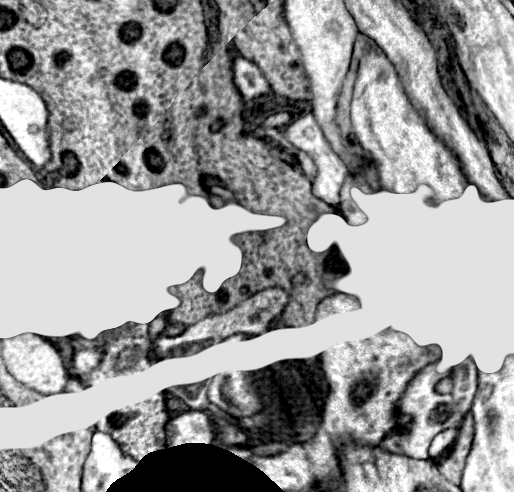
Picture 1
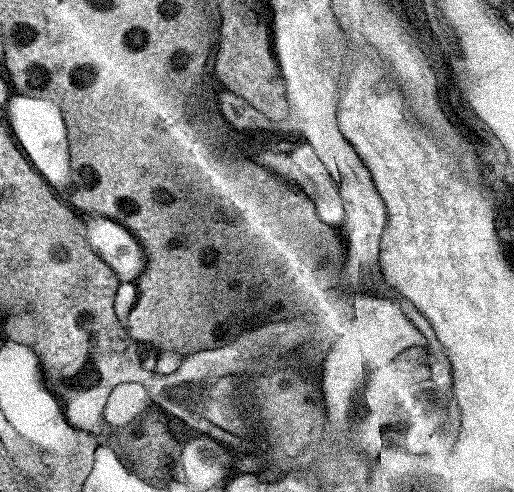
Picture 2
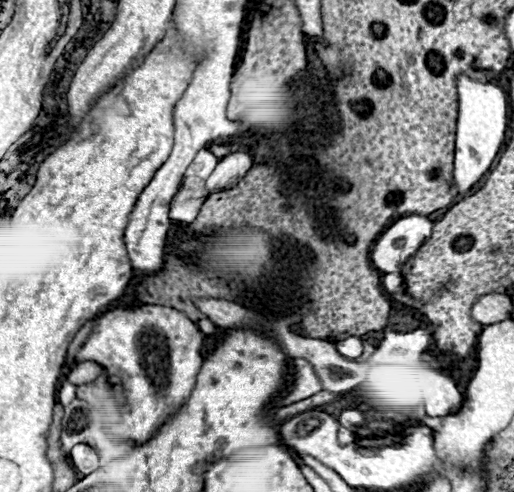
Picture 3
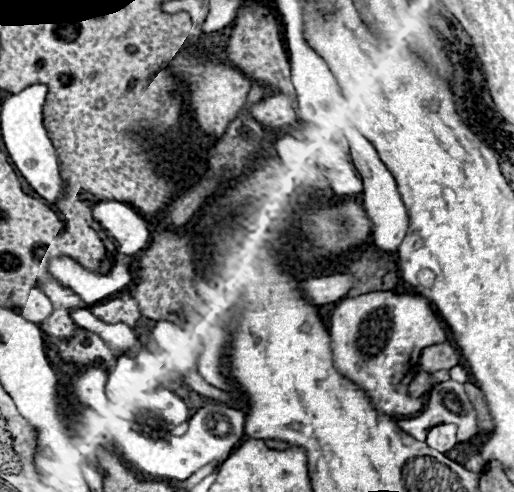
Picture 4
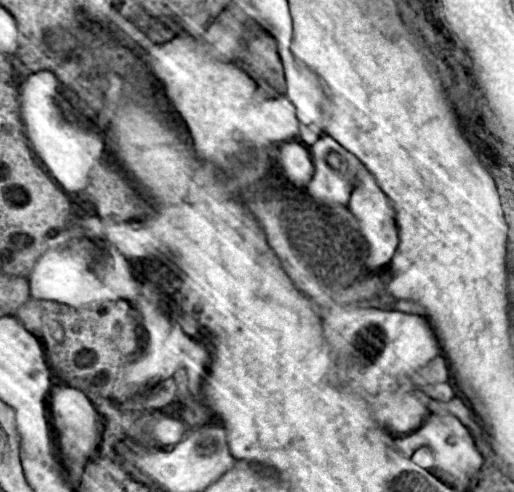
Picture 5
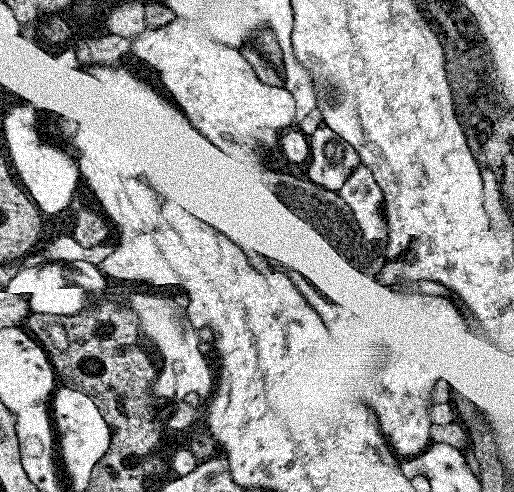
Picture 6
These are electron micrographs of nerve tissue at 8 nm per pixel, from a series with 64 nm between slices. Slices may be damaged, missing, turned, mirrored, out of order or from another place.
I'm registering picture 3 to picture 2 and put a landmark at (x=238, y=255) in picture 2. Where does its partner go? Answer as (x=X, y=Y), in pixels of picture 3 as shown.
(x=284, y=249)

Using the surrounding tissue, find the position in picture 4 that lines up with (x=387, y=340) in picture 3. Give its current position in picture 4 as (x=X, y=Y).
(x=130, y=328)

